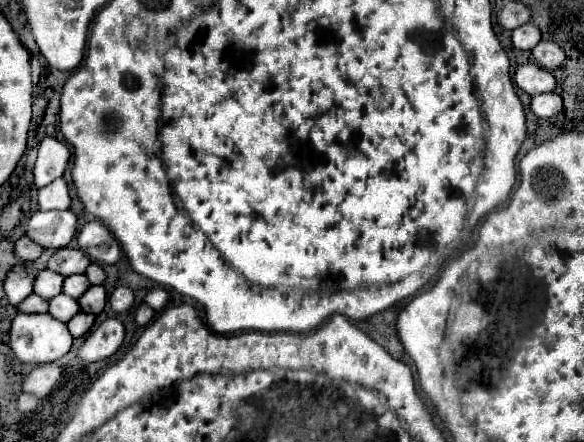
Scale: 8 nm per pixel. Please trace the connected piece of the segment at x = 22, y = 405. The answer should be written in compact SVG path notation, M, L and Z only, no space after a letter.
M25 392L17 398L17 408L19 408L21 412L31 412L31 410L35 410L35 408L37 408L37 404L39 404L39 400L37 400L35 396L25 394Z

